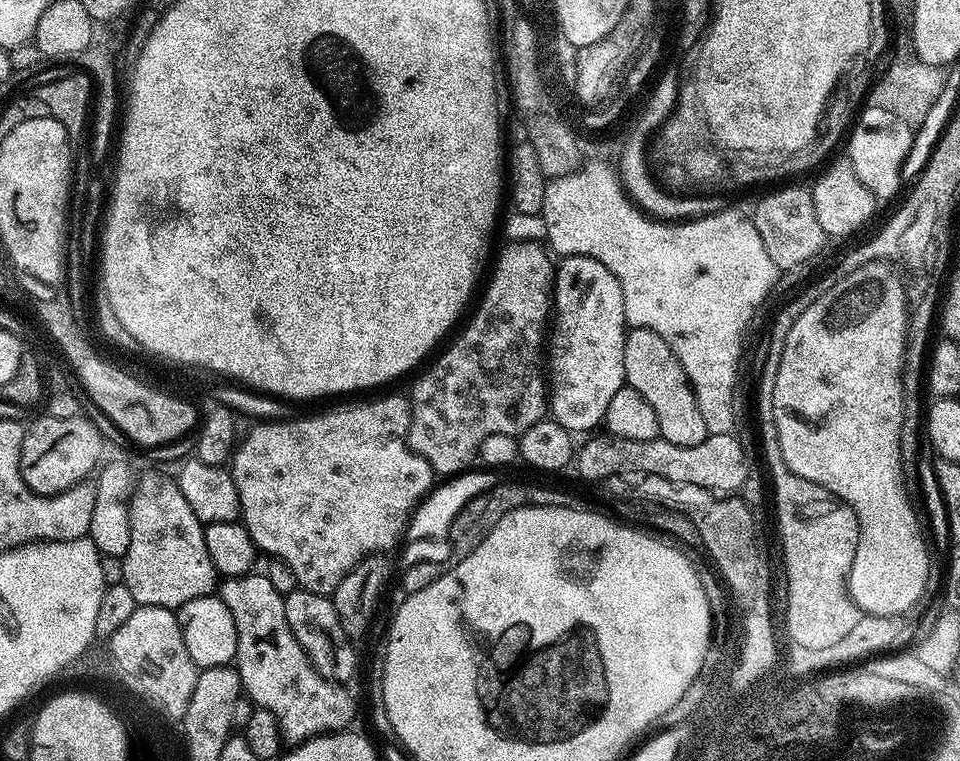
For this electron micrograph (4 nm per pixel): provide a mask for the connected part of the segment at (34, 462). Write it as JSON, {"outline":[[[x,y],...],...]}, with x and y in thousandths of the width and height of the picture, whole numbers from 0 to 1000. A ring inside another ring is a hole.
{"outline":[[[46,544],[43,548],[43,552],[35,553],[33,558],[30,556],[25,569],[22,623],[27,639],[40,650],[60,650],[83,632],[91,632],[101,619],[105,608],[104,598],[108,594],[108,578],[104,574],[103,565],[94,553],[88,552],[86,545],[56,549]]]}

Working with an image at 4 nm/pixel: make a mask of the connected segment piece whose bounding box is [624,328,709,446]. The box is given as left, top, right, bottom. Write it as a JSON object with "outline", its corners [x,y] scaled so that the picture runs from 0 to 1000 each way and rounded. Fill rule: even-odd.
{"outline":[[[658,431],[650,443],[650,498],[653,509],[665,512],[673,528],[677,528],[685,549],[686,577],[702,581],[702,586],[727,586],[739,572],[731,539],[727,539],[727,523],[717,499],[710,476],[698,460],[694,444],[681,439],[681,434]]]}

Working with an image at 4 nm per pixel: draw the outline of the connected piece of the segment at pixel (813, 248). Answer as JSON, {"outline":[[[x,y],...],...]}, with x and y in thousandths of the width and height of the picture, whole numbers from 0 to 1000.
{"outline":[[[813,247],[801,258],[796,258],[781,279],[781,288],[802,334],[802,344],[810,355],[833,352],[841,342],[846,342],[858,326],[860,311],[856,296],[852,293],[852,281],[848,281],[848,265],[845,251],[839,247]]]}

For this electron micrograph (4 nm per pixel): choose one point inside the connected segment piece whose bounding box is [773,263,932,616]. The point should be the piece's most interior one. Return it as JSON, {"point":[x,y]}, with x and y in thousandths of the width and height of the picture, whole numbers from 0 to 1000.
{"point":[871,524]}

